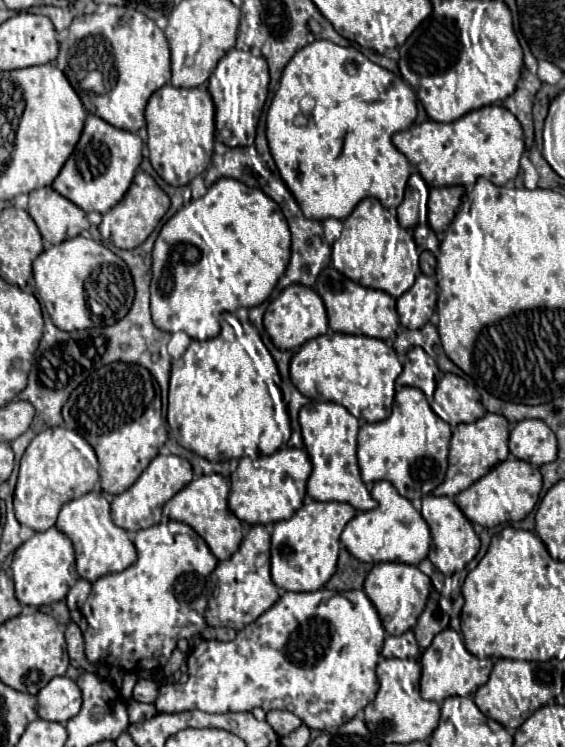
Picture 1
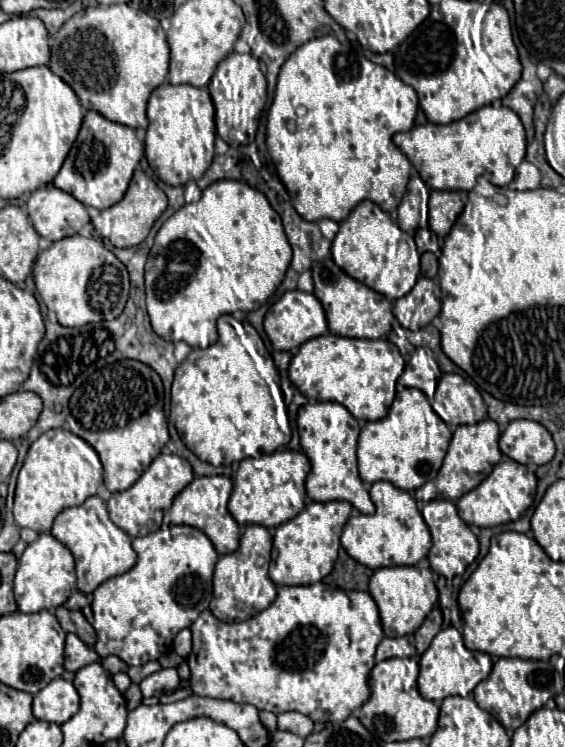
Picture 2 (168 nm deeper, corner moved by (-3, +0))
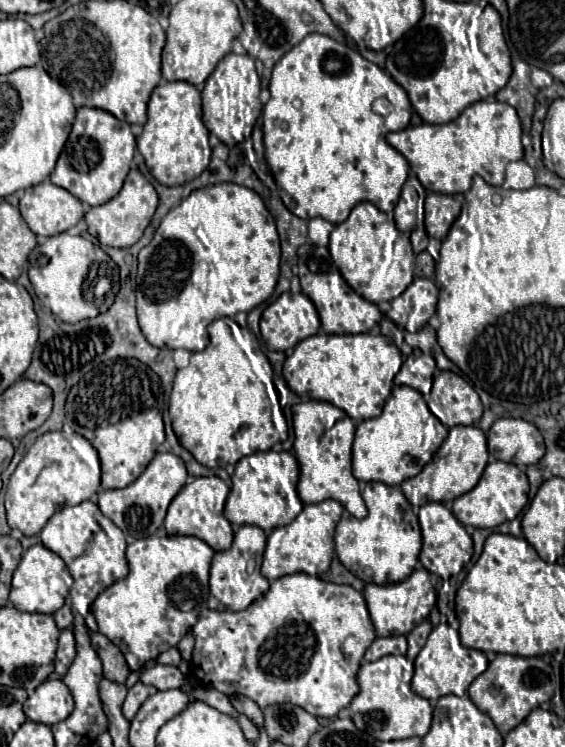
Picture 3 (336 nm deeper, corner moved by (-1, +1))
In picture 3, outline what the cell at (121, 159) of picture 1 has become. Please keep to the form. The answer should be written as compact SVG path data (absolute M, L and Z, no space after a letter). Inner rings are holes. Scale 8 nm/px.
M80 107L68 143L60 153L60 159L50 179L54 185L70 191L84 203L102 205L116 197L116 193L122 189L122 183L130 171L134 151L136 139L126 121L120 121L110 113L104 113L102 109Z

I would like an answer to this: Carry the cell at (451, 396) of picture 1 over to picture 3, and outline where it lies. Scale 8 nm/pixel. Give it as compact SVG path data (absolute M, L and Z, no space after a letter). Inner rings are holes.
M452 371L436 373L428 409L448 427L474 425L484 411L478 393Z

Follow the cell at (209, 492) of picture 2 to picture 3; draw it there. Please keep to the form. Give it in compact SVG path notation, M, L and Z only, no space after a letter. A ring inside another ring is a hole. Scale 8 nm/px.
M196 477L192 483L184 485L184 489L172 499L172 505L168 511L163 524L163 531L156 531L154 535L194 535L206 541L214 551L230 549L234 539L234 527L224 517L224 501L230 491L229 485L220 477Z

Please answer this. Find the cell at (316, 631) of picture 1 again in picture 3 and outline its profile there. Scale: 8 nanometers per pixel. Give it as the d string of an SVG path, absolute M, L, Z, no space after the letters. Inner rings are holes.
M294 573L294 575L284 575L276 581L272 581L268 593L264 593L260 599L256 599L248 609L238 611L238 613L230 613L230 611L212 611L212 609L202 609L198 615L198 623L192 627L192 633L196 637L196 647L192 653L192 673L208 687L218 689L224 695L244 695L252 701L256 701L262 709L268 705L276 705L276 703L292 703L298 705L302 709L306 709L308 713L312 713L314 717L336 717L340 709L348 707L352 703L352 699L356 697L356 693L360 691L358 681L356 681L356 673L360 669L360 663L364 659L364 653L368 649L368 645L372 645L372 641L376 639L376 631L372 629L372 619L368 617L368 607L364 601L364 595L348 585L334 585L334 583L326 583L318 577L310 577L306 573Z

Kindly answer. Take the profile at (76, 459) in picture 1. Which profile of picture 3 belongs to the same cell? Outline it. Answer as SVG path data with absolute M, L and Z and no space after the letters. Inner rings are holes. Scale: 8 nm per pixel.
M48 431L40 435L34 445L24 453L20 465L10 477L10 485L6 491L6 513L8 513L8 525L12 529L18 529L22 535L30 537L40 533L40 529L46 525L46 521L54 515L54 511L62 505L78 505L86 499L92 499L100 489L100 459L96 449L90 445L88 439L72 433L66 435L64 431Z

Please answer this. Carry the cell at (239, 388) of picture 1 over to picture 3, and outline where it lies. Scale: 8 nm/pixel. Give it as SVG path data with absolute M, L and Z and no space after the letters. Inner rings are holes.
M225 317L210 323L208 333L208 347L192 353L188 367L176 373L169 414L176 437L198 463L206 467L226 467L246 455L272 449L284 442L288 438L288 424L293 422L291 408L300 399L282 376L274 374L258 339L248 328Z

